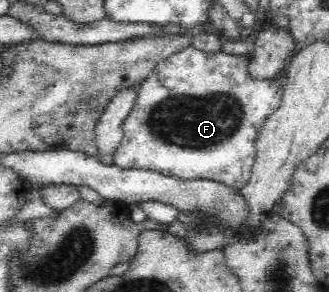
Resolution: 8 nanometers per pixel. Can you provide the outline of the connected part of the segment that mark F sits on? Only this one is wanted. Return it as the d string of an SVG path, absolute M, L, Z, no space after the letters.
M188 46L157 64L150 76L139 86L131 112L122 124L123 136L117 152L113 155L114 165L125 170L151 170L165 176L181 178L183 180L209 179L221 185L228 186L233 190L245 185L245 182L248 182L249 176L251 176L251 170L256 162L257 132L263 126L265 119L278 109L278 106L282 103L284 94L284 86L281 79L256 80L249 77L248 63L250 60L251 58L245 58L243 55L234 56L225 54L222 51L205 53L193 46Z

